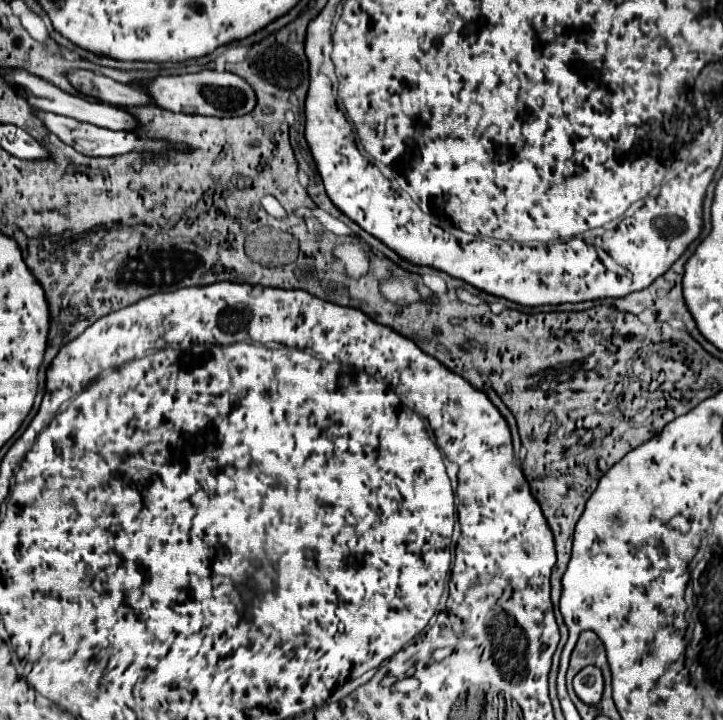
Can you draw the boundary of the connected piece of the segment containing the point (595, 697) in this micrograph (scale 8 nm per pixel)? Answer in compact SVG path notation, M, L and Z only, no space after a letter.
M597 667L581 669L581 673L577 673L573 679L573 689L581 701L599 703L601 695L603 695L601 669L597 669Z

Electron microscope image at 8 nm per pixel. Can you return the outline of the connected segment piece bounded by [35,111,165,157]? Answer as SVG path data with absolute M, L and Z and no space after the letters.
M37 111L35 115L39 121L43 121L43 125L57 135L63 143L71 145L75 151L83 153L83 155L91 155L91 157L113 157L113 155L121 155L121 153L129 153L133 149L137 151L145 151L145 149L165 149L165 145L161 145L161 141L137 141L137 137L133 137L133 133L127 131L113 131L113 129L103 129L97 125L89 125L89 123L81 123L75 121L71 117L61 117L61 115L53 115L53 113L45 113L45 111Z

